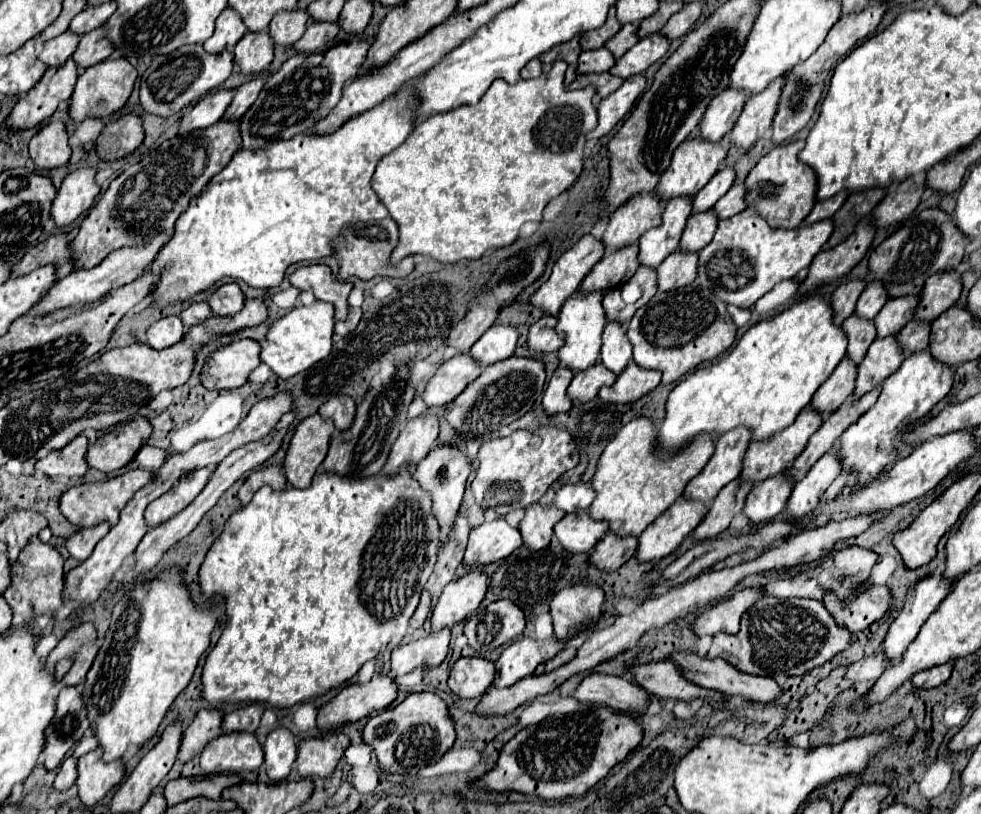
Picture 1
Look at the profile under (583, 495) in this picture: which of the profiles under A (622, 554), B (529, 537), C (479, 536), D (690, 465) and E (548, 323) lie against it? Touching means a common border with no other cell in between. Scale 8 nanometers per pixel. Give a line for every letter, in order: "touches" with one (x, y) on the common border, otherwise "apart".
A: apart
B: touches (558, 509)
C: apart
D: touches (594, 496)
E: apart

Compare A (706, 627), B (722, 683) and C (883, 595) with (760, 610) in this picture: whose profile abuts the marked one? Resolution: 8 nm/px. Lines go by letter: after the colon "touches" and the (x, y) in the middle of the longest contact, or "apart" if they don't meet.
A: touches (739, 620)
B: touches (741, 670)
C: touches (836, 619)

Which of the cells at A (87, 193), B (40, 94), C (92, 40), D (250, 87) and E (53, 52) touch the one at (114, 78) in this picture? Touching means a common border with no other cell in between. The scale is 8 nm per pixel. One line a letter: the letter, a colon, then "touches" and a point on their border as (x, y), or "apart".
A: apart
B: touches (74, 87)
C: touches (95, 64)
D: apart
E: apart

